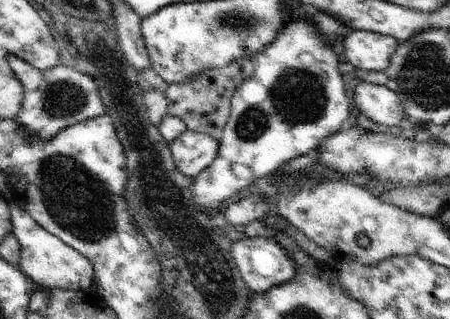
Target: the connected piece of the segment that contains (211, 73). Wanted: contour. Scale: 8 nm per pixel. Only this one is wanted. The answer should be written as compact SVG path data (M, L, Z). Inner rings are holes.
M251 55L251 57L235 59L233 63L229 63L225 67L207 69L207 71L195 75L195 79L191 79L191 81L168 84L165 93L155 91L155 89L144 91L143 103L149 111L151 125L157 127L165 114L169 114L182 119L187 130L193 131L193 133L205 133L205 135L211 135L215 141L221 141L230 116L230 101L233 93L239 85L255 73L256 67L257 61Z

